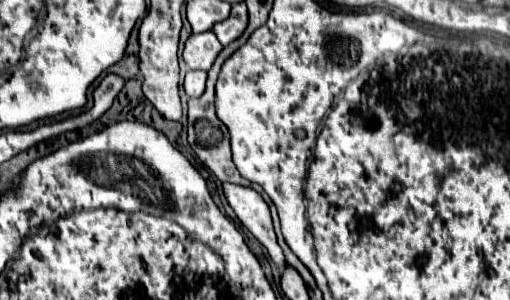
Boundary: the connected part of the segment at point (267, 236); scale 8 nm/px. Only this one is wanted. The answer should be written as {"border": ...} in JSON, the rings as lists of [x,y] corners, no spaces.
{"border":[[[223,183],[223,193],[239,221],[259,239],[259,243],[263,243],[277,267],[283,267],[286,264],[285,256],[277,245],[271,213],[263,197],[251,187],[241,187],[233,183]]]}

